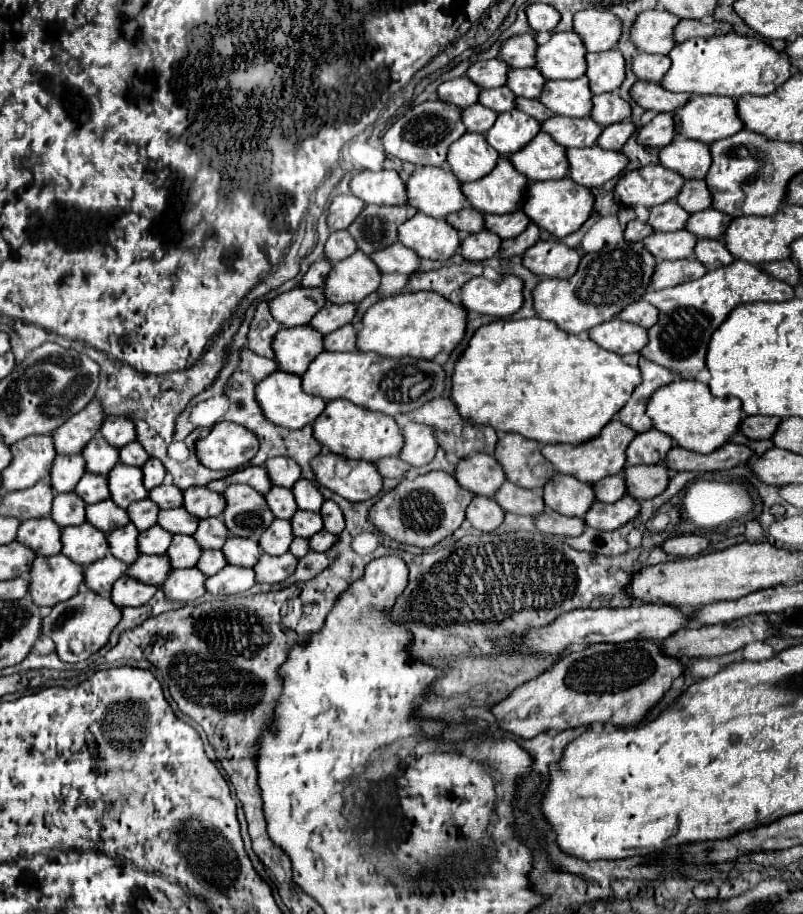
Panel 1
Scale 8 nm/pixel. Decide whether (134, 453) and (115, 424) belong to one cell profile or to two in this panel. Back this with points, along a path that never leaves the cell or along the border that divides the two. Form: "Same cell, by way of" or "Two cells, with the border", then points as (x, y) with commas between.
Two cells, with the border (119, 450), (122, 447), (124, 447), (124, 445), (132, 443), (132, 441), (136, 440)

